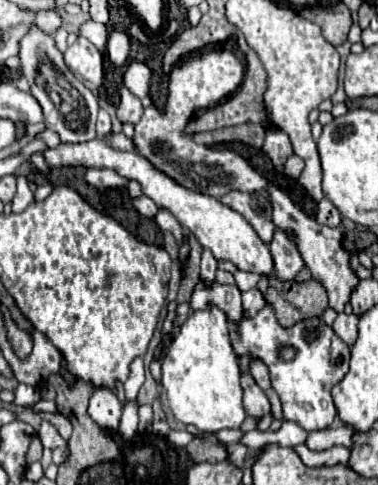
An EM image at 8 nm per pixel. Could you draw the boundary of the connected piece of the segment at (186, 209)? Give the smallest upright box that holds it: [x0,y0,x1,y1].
[44,139,274,277]

